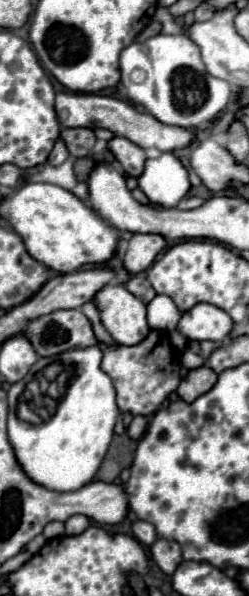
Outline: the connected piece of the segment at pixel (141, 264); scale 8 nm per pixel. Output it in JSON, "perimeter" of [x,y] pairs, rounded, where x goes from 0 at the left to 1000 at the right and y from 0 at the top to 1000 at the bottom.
{"perimeter":[[[534,393],[518,403],[518,419],[502,426],[502,450],[526,460],[566,460],[590,453],[631,426],[671,416],[671,399],[647,399],[647,393]]]}

